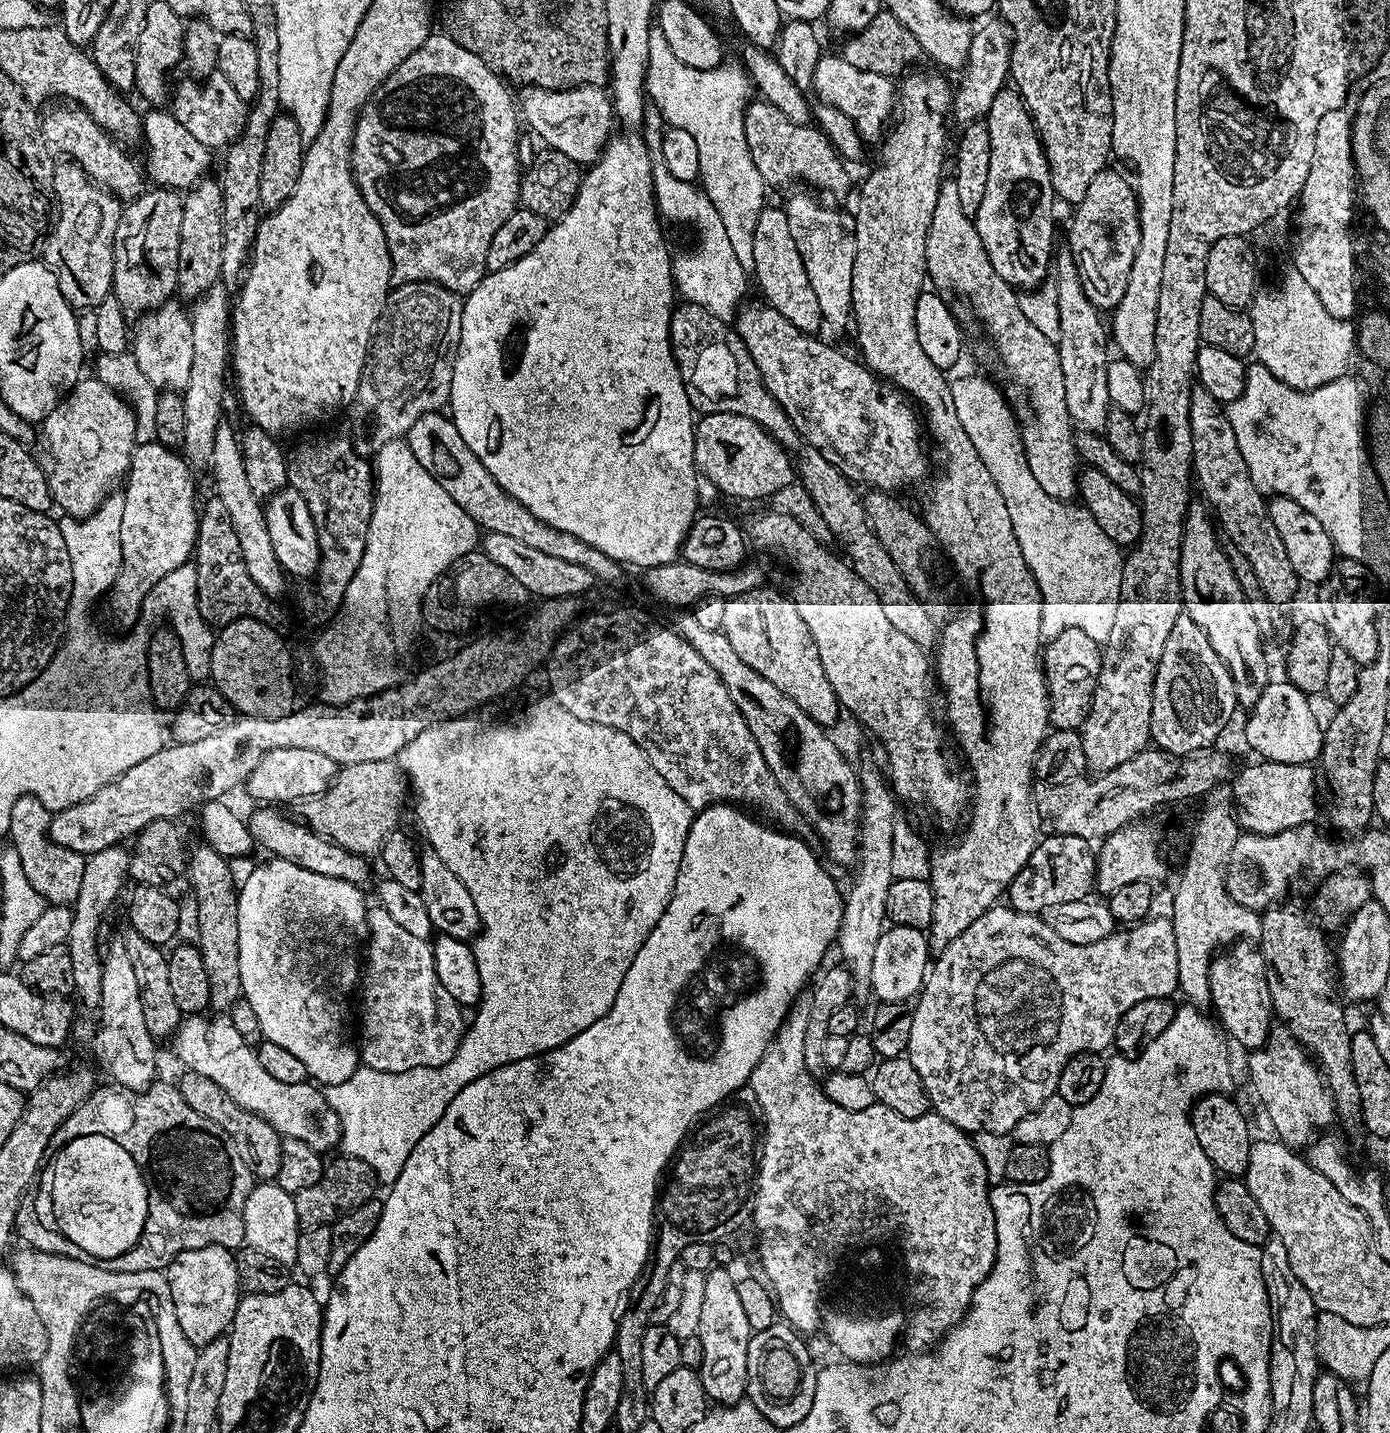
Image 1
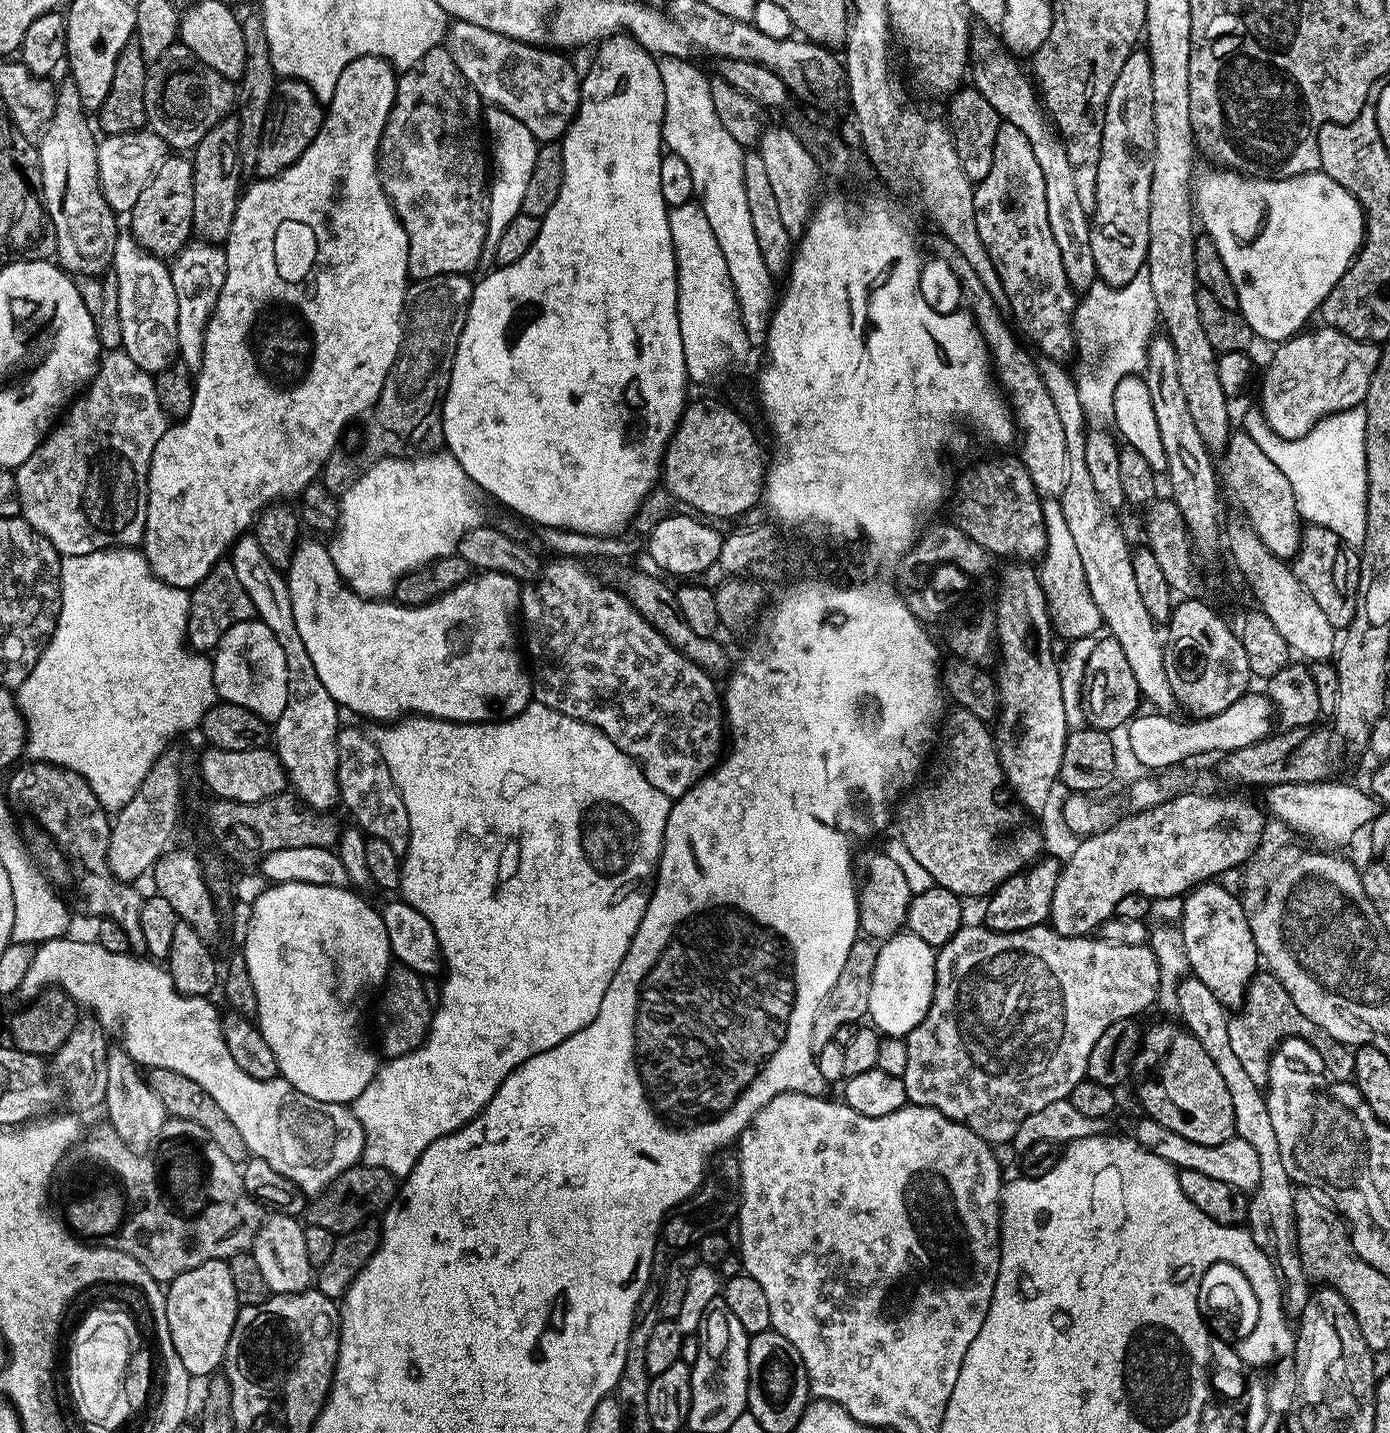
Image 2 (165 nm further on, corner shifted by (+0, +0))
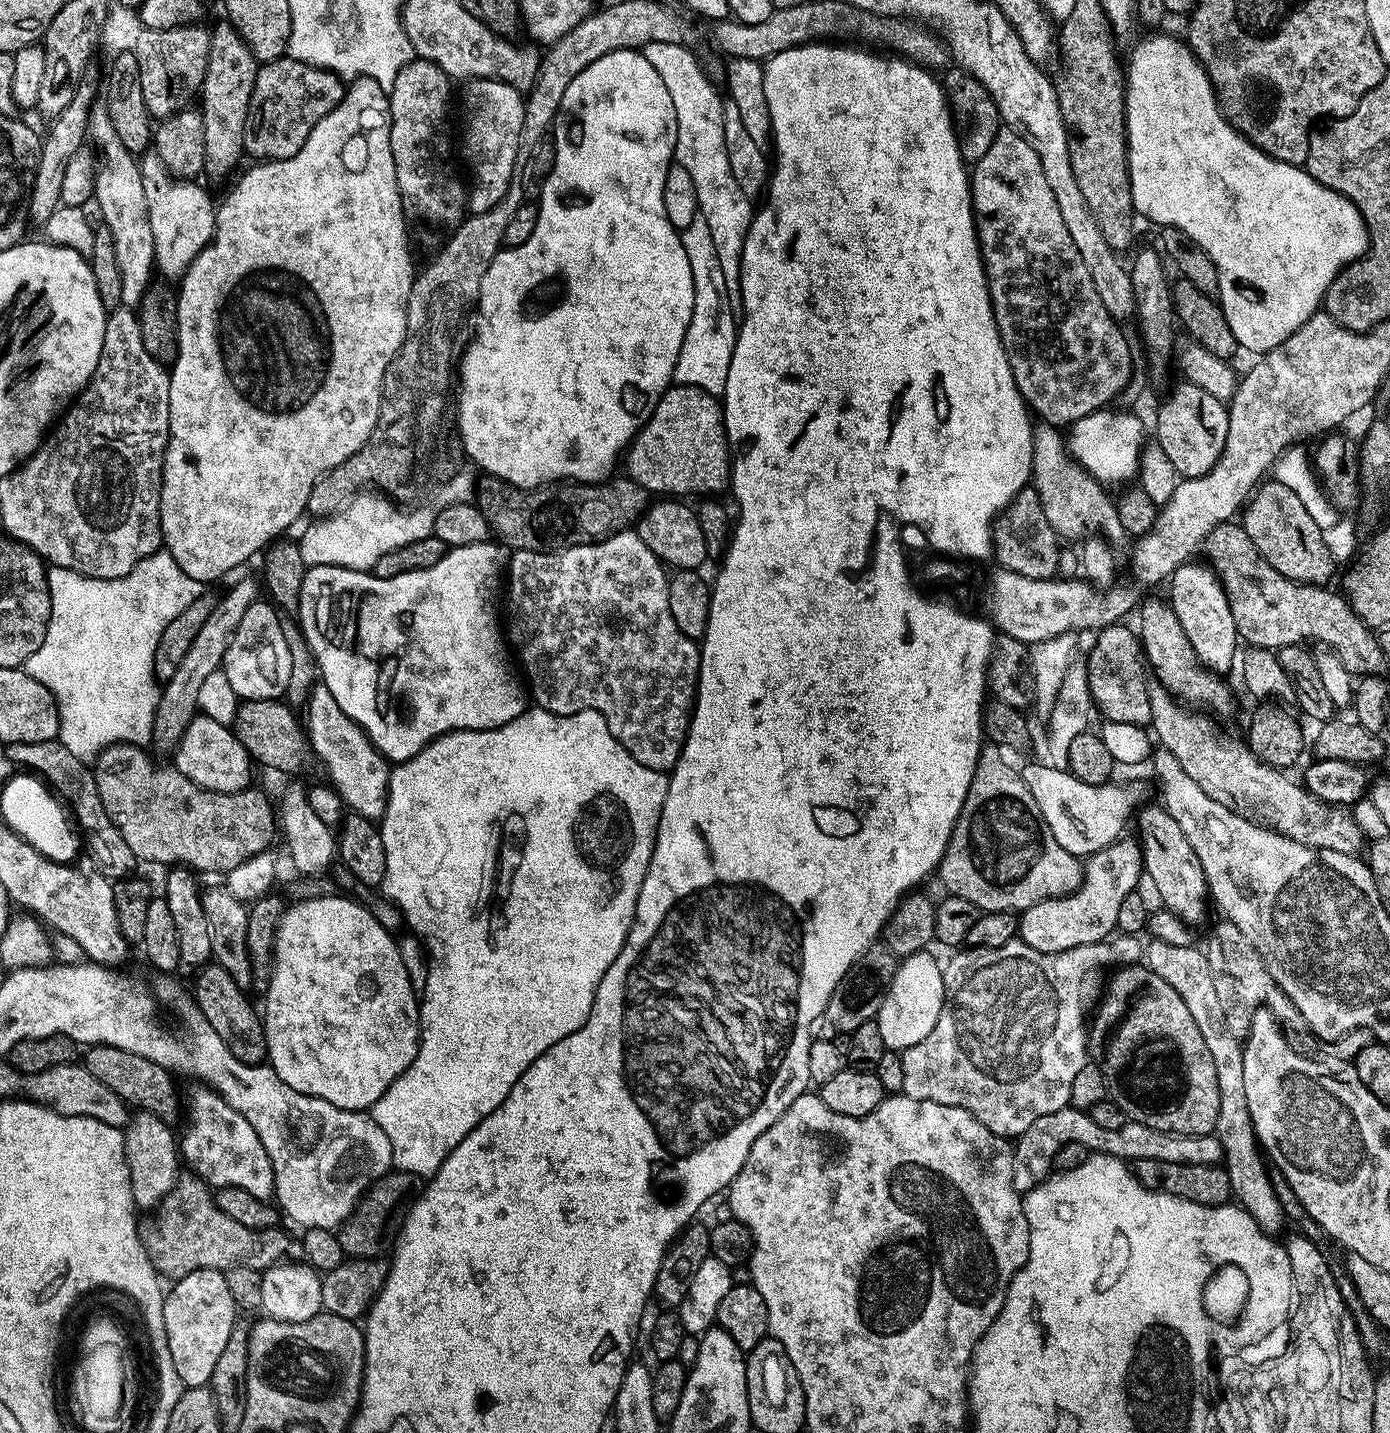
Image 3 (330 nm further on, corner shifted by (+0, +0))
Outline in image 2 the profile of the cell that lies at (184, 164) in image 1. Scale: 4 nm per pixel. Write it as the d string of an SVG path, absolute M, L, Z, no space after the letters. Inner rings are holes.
M148 128L122 135L105 135L103 139L96 147L100 189L113 212L126 214L132 210L134 203L138 202L147 180L167 155L168 147L156 132Z

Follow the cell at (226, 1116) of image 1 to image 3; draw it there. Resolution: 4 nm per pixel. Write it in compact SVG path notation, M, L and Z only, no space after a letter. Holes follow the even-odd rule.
M93 1044L82 1056L82 1063L98 1082L106 1082L114 1094L123 1098L124 1103L133 1109L149 1112L159 1120L173 1122L182 1116L182 1092L176 1089L173 1073L167 1068L150 1062L150 1058L142 1058L142 1054L130 1054L126 1050L118 1050L114 1046Z

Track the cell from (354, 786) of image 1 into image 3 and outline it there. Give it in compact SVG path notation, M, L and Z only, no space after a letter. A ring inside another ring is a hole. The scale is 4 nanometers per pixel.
M113 744L112 747L104 749L102 758L97 759L94 764L96 774L96 785L98 786L98 794L102 798L102 806L106 810L106 814L114 822L114 826L122 834L122 838L126 838L126 846L130 846L130 850L136 855L137 861L144 862L149 860L152 864L168 864L167 866L183 866L195 870L197 873L203 872L221 872L227 874L235 870L238 866L242 866L242 862L246 862L252 856L257 856L260 852L267 852L273 846L272 835L277 835L278 824L274 819L274 808L268 805L268 800L252 786L245 787L242 792L215 792L214 790L206 790L202 786L198 786L194 782L190 782L185 776L180 775L175 770L167 772L164 768L159 768L150 757L147 756L143 747L134 744Z

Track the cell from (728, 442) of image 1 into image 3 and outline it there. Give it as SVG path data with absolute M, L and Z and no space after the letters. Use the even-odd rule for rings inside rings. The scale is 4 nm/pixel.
M681 384L669 387L660 397L659 404L652 412L651 418L645 424L643 432L636 435L636 439L626 449L628 460L627 479L633 480L638 486L645 488L649 494L656 494L664 498L712 498L729 487L732 479L733 453L730 451L728 435L724 429L724 410L717 397L695 388L691 384Z

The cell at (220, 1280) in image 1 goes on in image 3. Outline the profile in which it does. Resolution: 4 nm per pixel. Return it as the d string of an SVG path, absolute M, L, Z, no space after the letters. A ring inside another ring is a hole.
M221 1269L194 1270L194 1274L181 1276L173 1284L164 1298L170 1358L174 1358L174 1370L178 1370L184 1388L203 1388L212 1383L214 1366L238 1322L238 1309L234 1298L230 1298L228 1277Z

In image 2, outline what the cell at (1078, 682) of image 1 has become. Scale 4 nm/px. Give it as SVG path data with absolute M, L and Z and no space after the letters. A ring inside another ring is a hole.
M1111 638L1097 639L1094 650L1085 664L1083 680L1084 719L1091 727L1101 728L1103 732L1111 733L1112 728L1123 729L1133 716L1136 708L1142 704L1138 690L1138 682L1134 682L1134 670L1130 670L1130 662L1123 652L1122 646Z

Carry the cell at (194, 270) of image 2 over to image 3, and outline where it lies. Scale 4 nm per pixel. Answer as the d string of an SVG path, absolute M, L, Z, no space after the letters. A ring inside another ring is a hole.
M149 150L143 153L140 165L140 181L142 190L146 190L146 206L150 218L150 230L154 234L154 254L156 255L156 268L165 281L179 282L188 273L188 268L198 258L200 251L212 243L212 235L216 233L216 210L217 205L212 204L208 192L199 188L199 183L191 180L173 178L164 169L162 158L156 156L155 151Z

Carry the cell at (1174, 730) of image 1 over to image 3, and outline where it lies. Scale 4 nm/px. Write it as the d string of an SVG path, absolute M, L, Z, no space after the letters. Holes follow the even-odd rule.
M1189 562L1178 566L1170 577L1172 596L1170 603L1174 614L1178 614L1178 622L1182 622L1182 630L1186 630L1186 638L1190 638L1190 646L1201 664L1209 672L1225 674L1232 668L1236 660L1236 623L1234 614L1230 614L1230 604L1224 593L1216 571L1207 563Z

